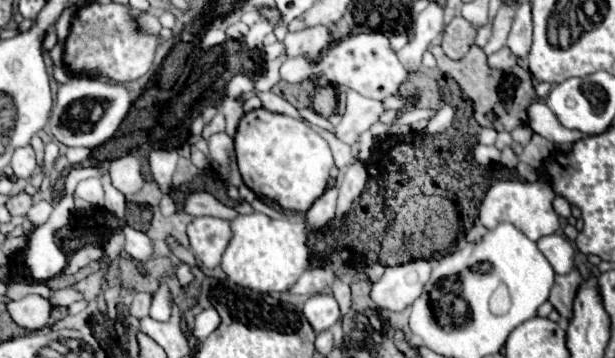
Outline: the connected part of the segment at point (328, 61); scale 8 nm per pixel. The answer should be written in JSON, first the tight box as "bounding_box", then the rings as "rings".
{"bounding_box":[279,32,407,100],"rings":[[[363,32],[357,36],[341,38],[331,48],[327,48],[327,52],[323,52],[321,56],[317,56],[313,60],[305,60],[305,58],[287,60],[281,64],[279,74],[281,74],[281,80],[291,82],[291,84],[297,84],[305,78],[317,76],[319,78],[317,82],[321,82],[323,86],[325,84],[345,86],[345,88],[351,88],[351,90],[359,92],[361,96],[373,98],[373,100],[397,96],[399,84],[407,78],[405,66],[399,62],[397,54],[391,50],[389,40],[379,32]]]}

